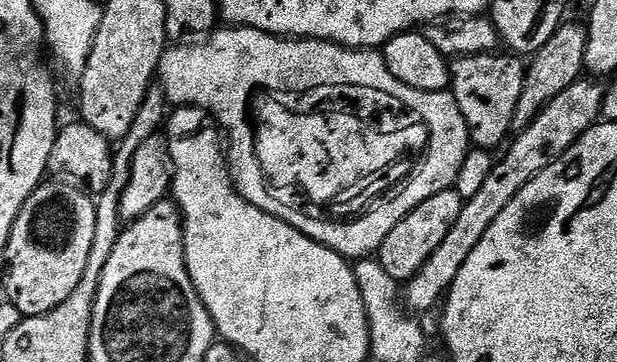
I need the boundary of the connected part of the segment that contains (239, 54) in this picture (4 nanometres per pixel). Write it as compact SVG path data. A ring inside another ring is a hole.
M222 26L209 33L201 42L182 42L177 46L167 47L158 64L157 79L171 105L201 108L213 119L215 116L230 131L230 140L234 145L231 146L230 152L228 151L228 171L234 187L243 198L260 210L288 222L308 238L328 246L354 262L361 256L373 257L384 242L384 238L392 234L392 226L396 226L396 222L400 222L409 212L416 210L420 202L428 202L428 198L432 198L432 194L440 194L440 190L453 188L466 153L472 147L464 114L460 114L460 106L456 106L453 95L449 91L416 90L400 82L394 77L392 70L388 70L385 55L378 50L355 50L343 48L340 44L330 44L327 40L283 38L255 28ZM246 100L254 100L254 108L258 108L258 104L266 108L266 160L260 161L259 164L254 164L254 148L250 148L250 132L246 132L246 124L242 124L242 104L245 104Z

